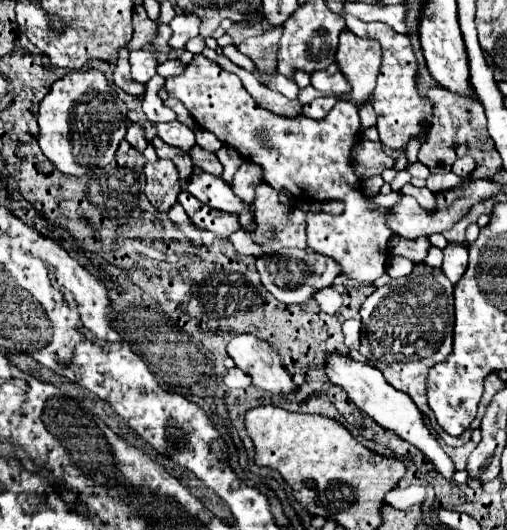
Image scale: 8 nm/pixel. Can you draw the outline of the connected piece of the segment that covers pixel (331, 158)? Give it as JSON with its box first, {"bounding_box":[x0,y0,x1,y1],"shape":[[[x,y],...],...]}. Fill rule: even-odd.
{"bounding_box":[164,54,392,282],"shape":[[[196,54],[182,74],[166,80],[164,88],[172,98],[178,98],[186,106],[200,128],[236,148],[246,160],[260,164],[264,168],[264,180],[272,184],[272,188],[284,188],[296,198],[302,196],[310,202],[344,202],[344,228],[320,228],[318,232],[308,232],[308,246],[314,252],[332,256],[342,266],[342,274],[358,282],[374,282],[386,272],[388,240],[392,236],[388,220],[392,218],[392,210],[384,206],[370,208],[360,178],[354,172],[352,150],[360,140],[362,126],[352,102],[338,100],[322,120],[312,120],[302,114],[294,118],[278,116],[260,108],[236,74],[222,70],[204,54]]]}

